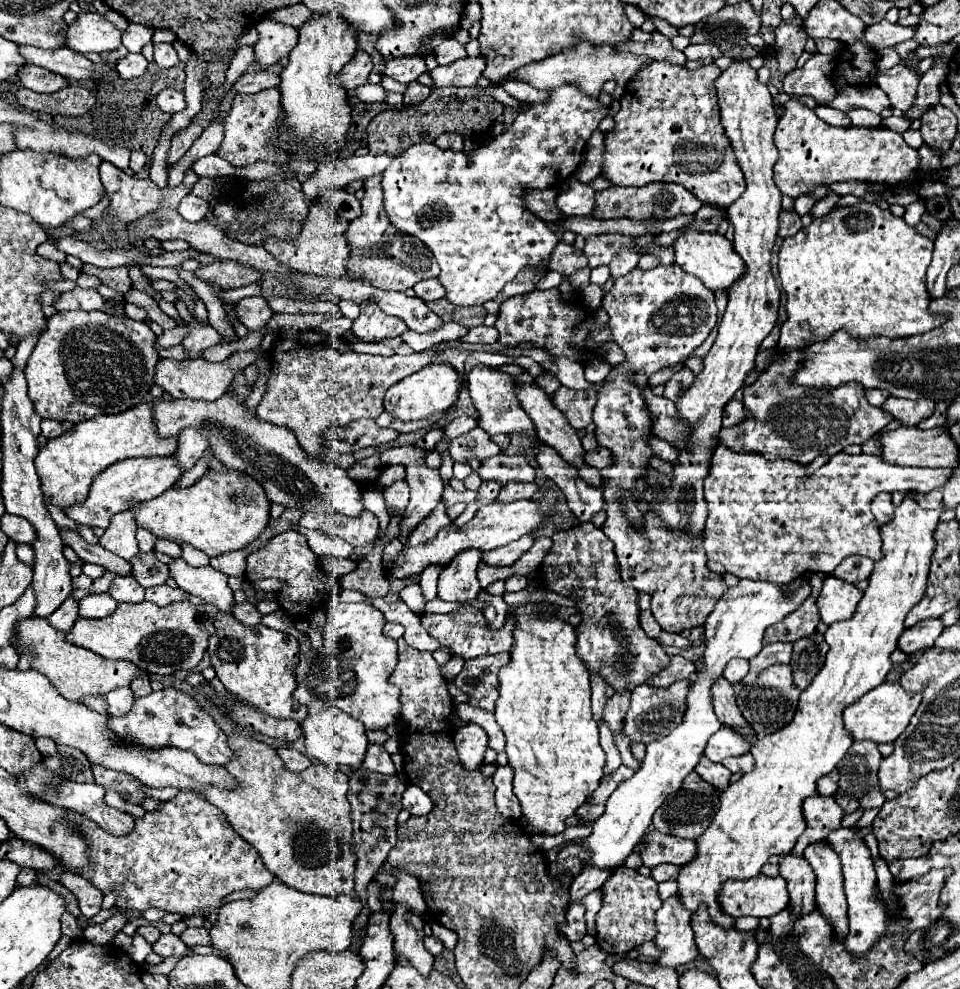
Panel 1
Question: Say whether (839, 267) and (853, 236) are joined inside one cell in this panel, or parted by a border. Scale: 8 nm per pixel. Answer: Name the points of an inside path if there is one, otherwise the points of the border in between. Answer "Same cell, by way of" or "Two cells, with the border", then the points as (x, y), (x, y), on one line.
Same cell, by way of (842, 252)

